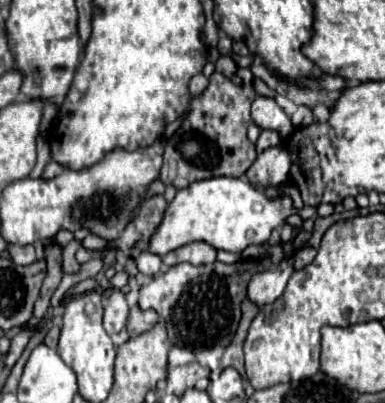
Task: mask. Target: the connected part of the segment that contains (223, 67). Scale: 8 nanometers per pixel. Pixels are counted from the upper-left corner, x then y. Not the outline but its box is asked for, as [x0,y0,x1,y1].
[216,57,236,77]

